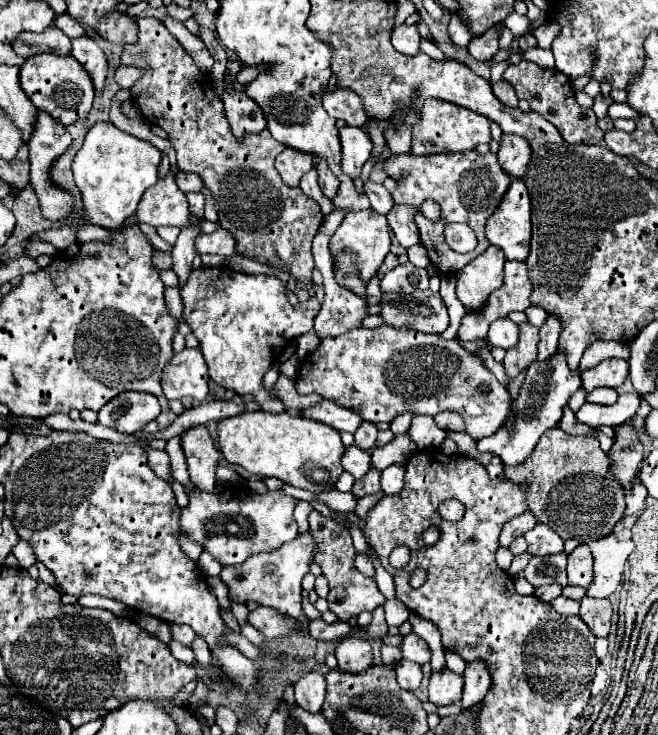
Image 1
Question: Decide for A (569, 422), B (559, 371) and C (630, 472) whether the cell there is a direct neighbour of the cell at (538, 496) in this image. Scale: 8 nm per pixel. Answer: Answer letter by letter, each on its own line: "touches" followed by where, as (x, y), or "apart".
A: touches (573, 435)
B: touches (533, 449)
C: touches (613, 475)

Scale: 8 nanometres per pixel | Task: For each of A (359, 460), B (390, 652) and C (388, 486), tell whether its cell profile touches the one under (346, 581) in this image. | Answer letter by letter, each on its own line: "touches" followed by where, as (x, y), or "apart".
A: apart
B: apart
C: apart

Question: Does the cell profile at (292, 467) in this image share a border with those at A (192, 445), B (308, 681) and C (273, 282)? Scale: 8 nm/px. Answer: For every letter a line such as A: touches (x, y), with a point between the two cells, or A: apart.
A: touches (218, 449)
B: apart
C: touches (272, 412)

